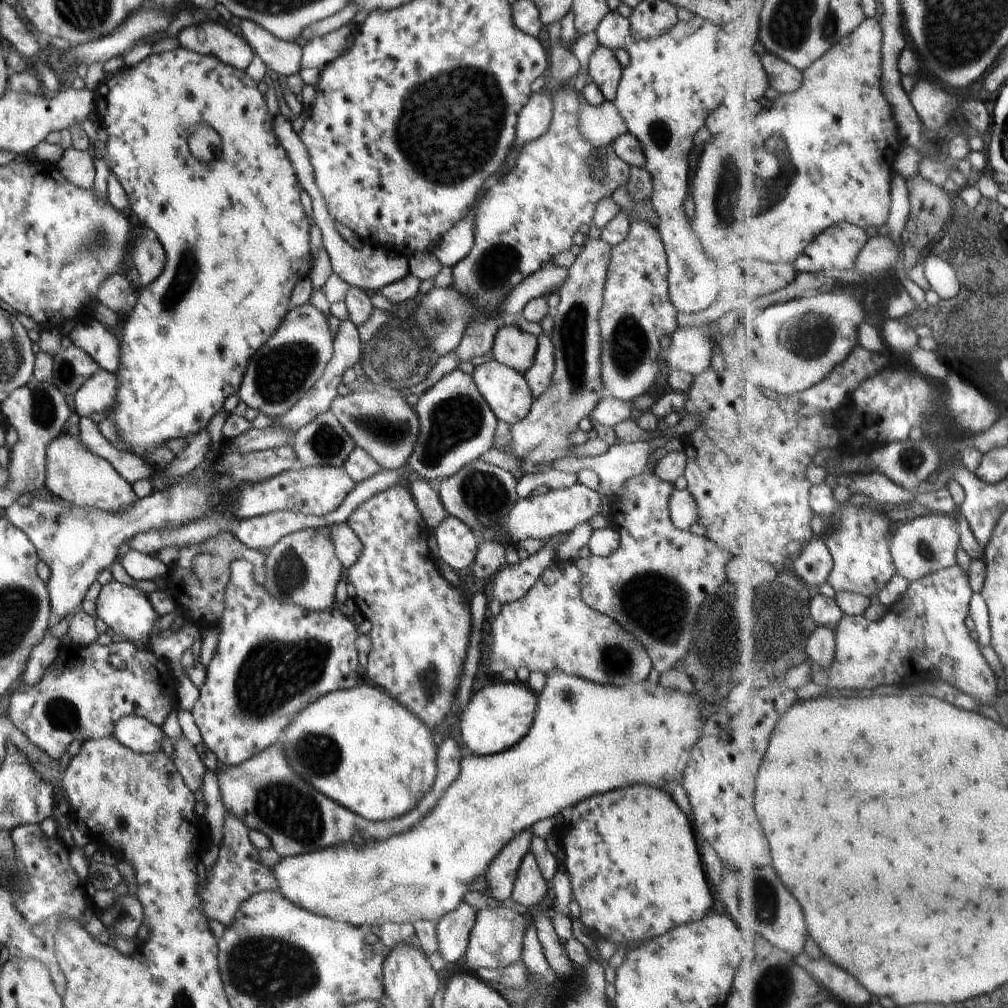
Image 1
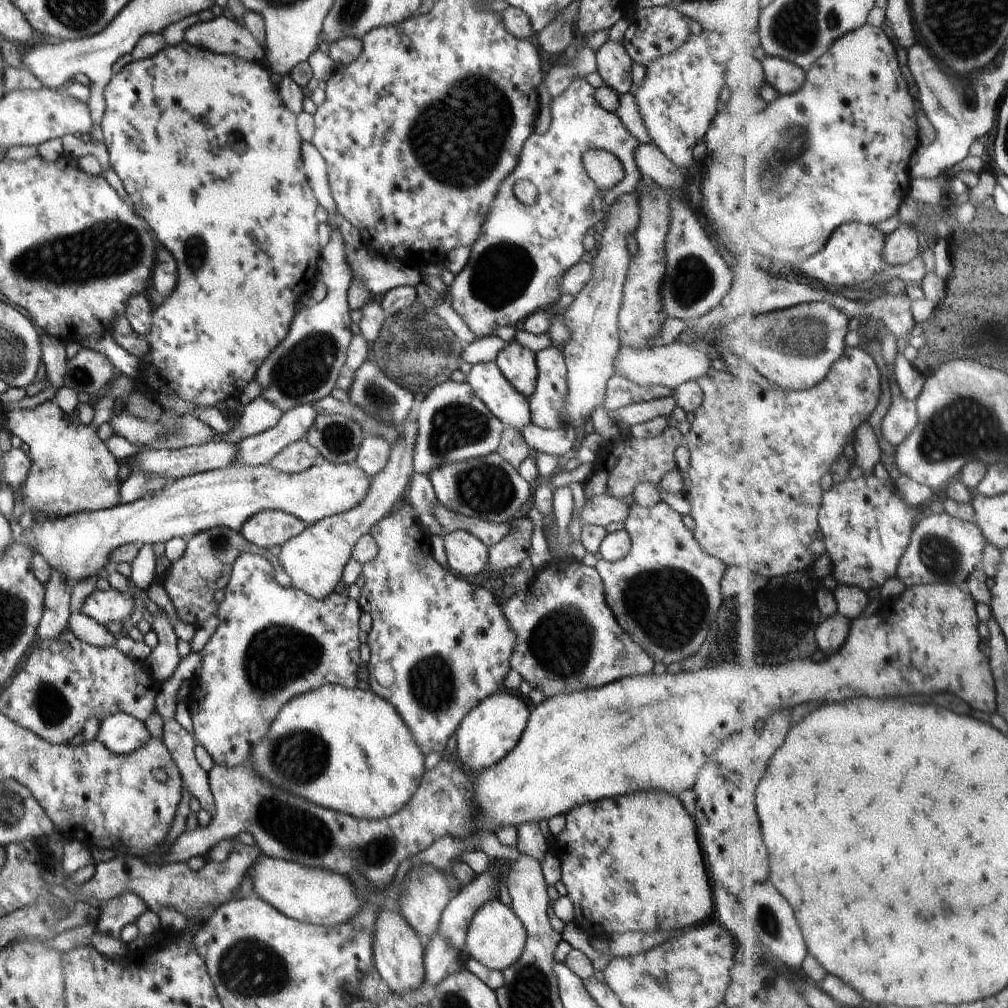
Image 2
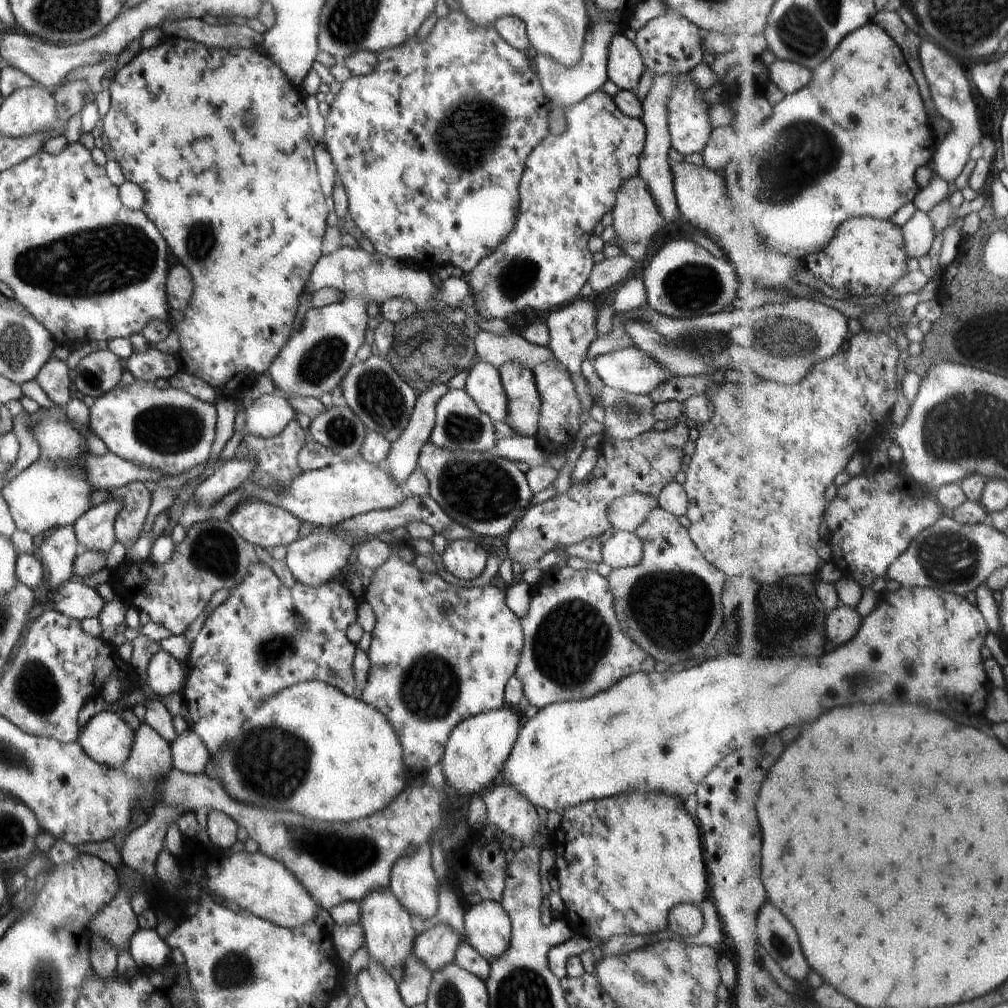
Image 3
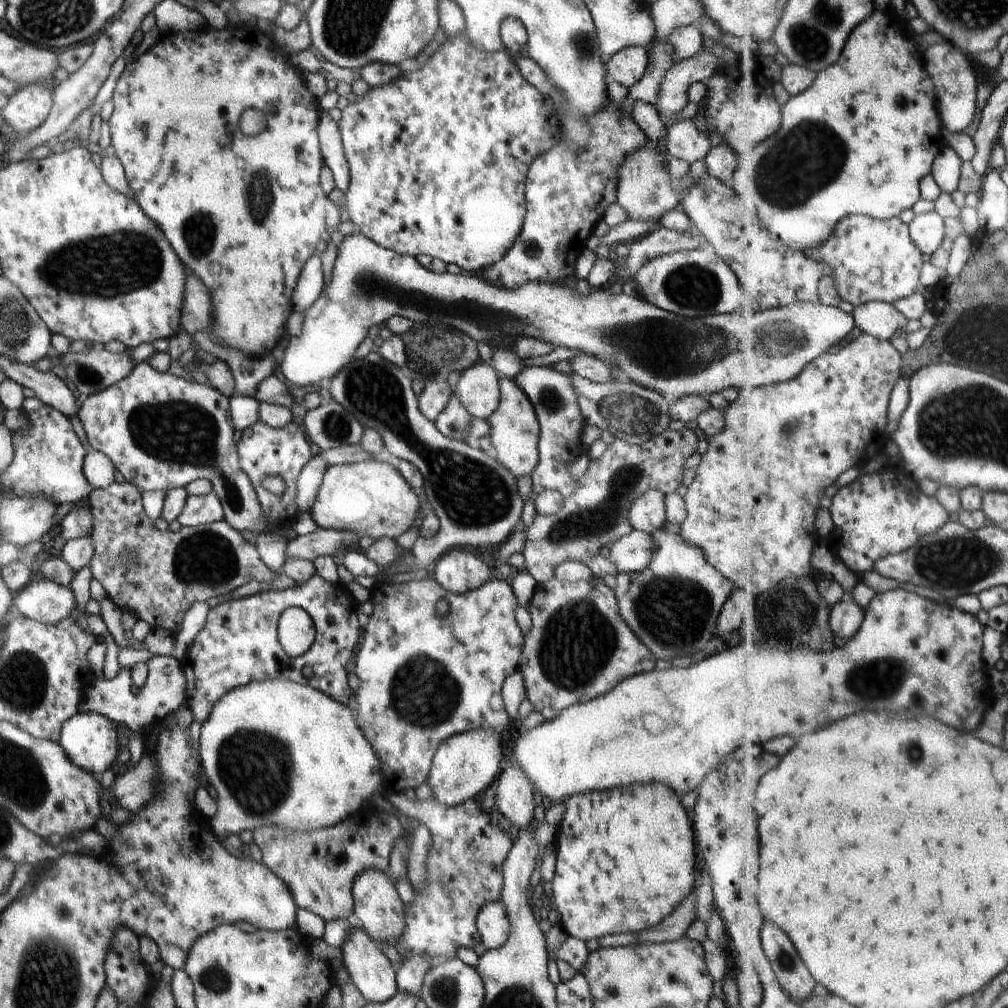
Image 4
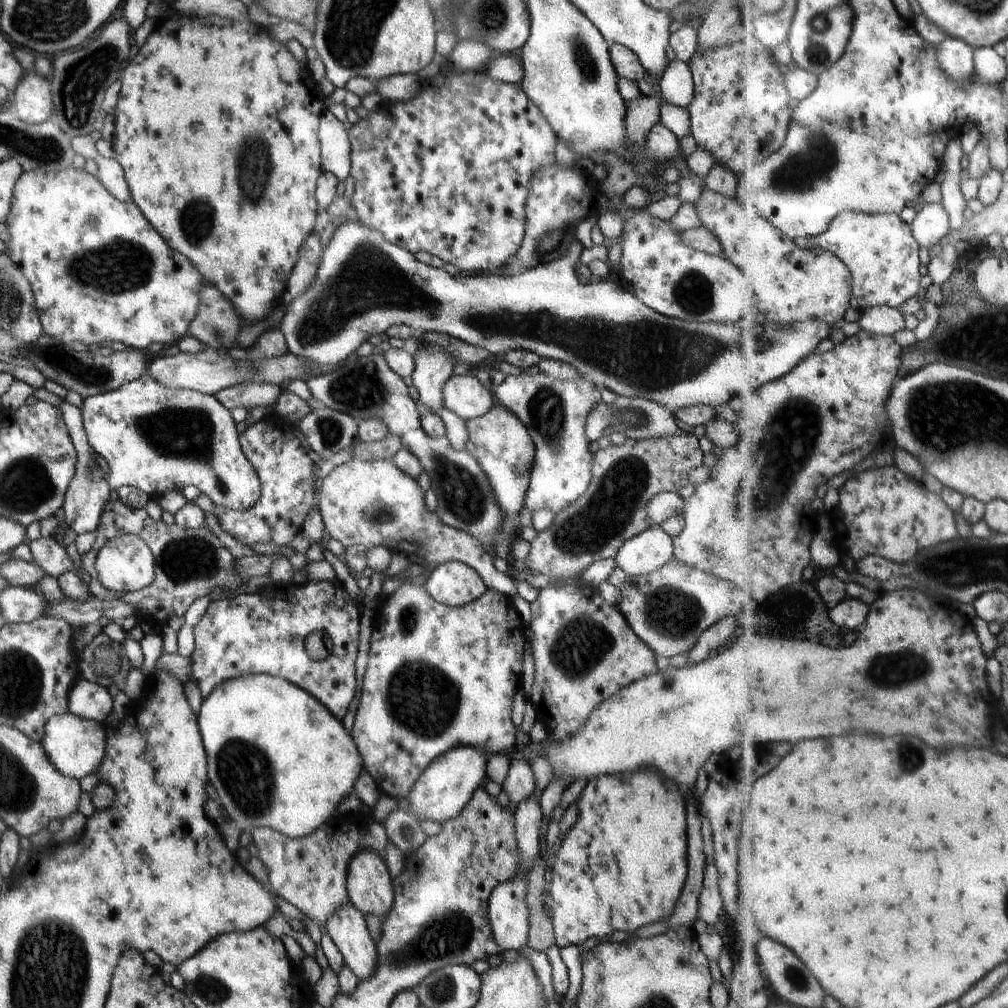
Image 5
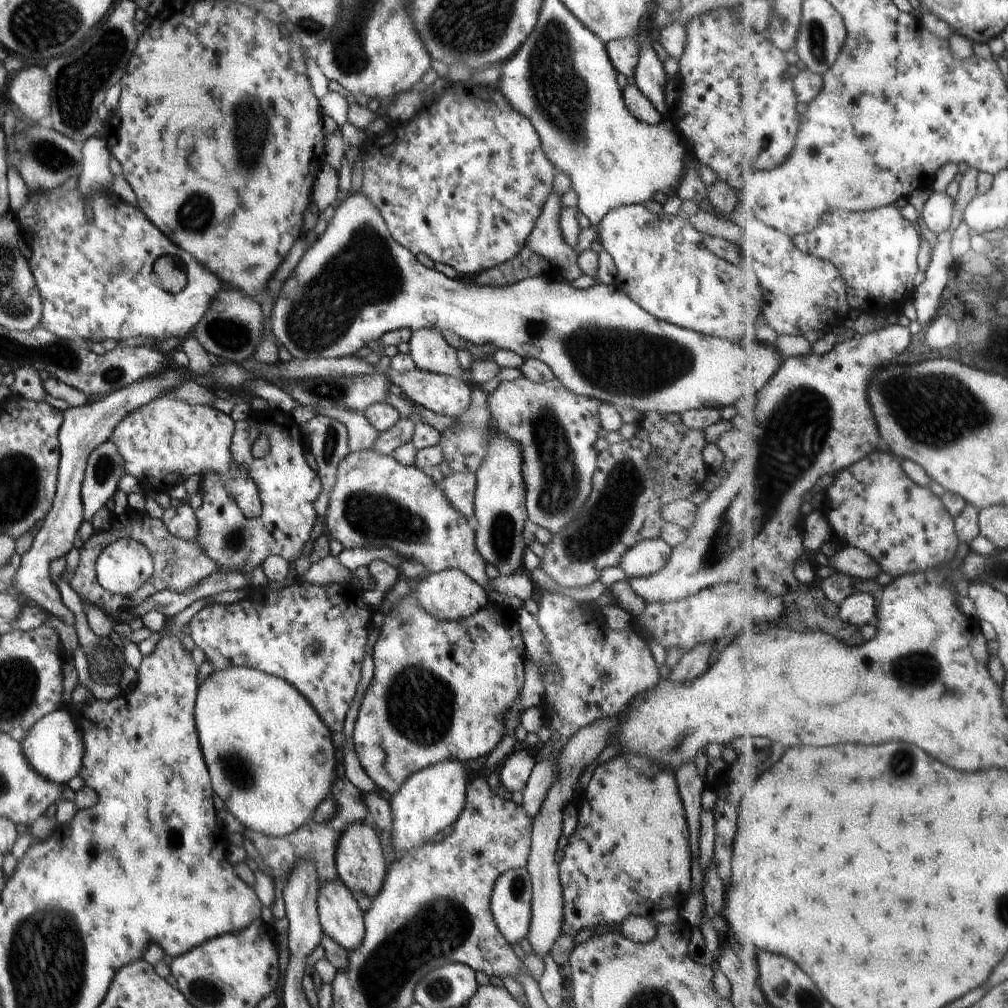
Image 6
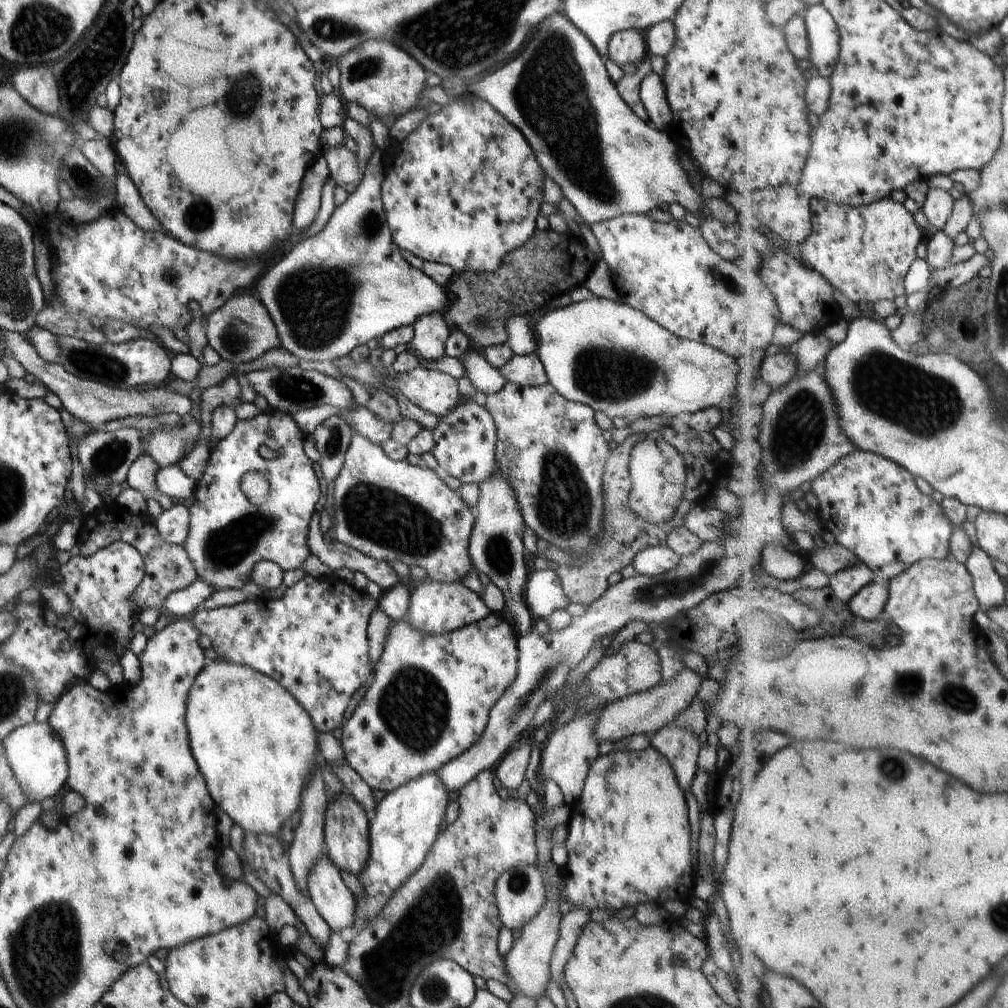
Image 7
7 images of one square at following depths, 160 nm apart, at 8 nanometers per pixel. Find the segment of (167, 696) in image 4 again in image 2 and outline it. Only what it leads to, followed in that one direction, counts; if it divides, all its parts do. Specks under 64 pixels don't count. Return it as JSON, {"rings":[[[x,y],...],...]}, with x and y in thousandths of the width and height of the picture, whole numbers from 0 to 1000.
{"rings":[[[167,611],[153,612],[150,625],[157,630],[157,640],[144,655],[152,674],[158,678],[165,677],[181,655],[177,650],[177,633],[168,616]]]}

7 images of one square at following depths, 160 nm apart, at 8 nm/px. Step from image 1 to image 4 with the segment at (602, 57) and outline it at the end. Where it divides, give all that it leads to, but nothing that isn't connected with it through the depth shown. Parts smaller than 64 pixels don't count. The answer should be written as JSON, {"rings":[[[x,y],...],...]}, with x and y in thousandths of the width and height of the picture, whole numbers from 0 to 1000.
{"rings":[[[621,47],[614,50],[600,62],[603,78],[625,87],[639,75],[643,59],[639,48]]]}

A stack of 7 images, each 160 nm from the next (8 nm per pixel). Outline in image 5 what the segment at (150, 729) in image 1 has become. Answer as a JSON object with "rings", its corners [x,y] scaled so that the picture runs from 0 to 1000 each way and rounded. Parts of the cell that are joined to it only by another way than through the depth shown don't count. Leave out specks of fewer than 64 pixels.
{"rings":[[[63,707],[50,711],[44,719],[44,726],[39,736],[50,755],[60,768],[79,774],[94,766],[94,762],[103,752],[104,722],[103,718],[75,710],[73,707]]]}

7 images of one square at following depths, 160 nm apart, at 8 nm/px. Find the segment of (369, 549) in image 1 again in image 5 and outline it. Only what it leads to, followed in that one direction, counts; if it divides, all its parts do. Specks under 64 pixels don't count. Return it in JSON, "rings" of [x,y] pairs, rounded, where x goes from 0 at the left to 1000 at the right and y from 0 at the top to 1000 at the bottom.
{"rings":[[[403,576],[397,580],[389,590],[380,598],[375,597],[370,609],[370,626],[367,634],[364,664],[358,682],[358,694],[354,701],[350,722],[347,727],[351,738],[354,740],[360,756],[360,762],[369,770],[378,788],[392,793],[403,792],[414,772],[425,762],[428,756],[438,748],[452,742],[453,740],[467,740],[473,742],[483,750],[502,746],[510,740],[512,727],[508,717],[507,706],[512,686],[519,675],[518,654],[521,646],[522,613],[514,609],[508,595],[502,590],[483,584],[483,586],[471,596],[459,602],[445,602],[433,597],[420,581],[413,581]]]}

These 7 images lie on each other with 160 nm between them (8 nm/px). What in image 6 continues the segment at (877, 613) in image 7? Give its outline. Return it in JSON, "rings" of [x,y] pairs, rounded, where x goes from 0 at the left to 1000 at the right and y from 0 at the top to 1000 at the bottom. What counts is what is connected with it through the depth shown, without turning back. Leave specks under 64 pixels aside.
{"rings":[[[855,586],[845,587],[833,602],[833,611],[838,620],[848,619],[852,623],[866,619],[871,607],[867,589]]]}

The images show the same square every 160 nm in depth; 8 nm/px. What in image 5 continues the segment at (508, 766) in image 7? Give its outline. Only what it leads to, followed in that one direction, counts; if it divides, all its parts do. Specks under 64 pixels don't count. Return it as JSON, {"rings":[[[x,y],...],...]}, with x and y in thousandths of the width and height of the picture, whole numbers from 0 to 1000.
{"rings":[[[506,753],[505,761],[506,764],[497,782],[504,788],[506,796],[513,799],[530,786],[534,786],[534,783],[525,757],[520,754]]]}

